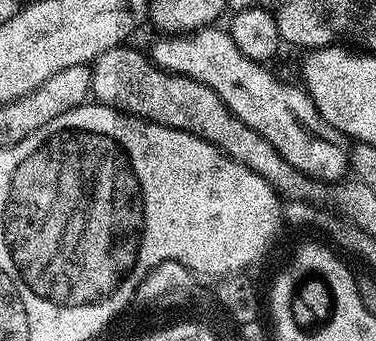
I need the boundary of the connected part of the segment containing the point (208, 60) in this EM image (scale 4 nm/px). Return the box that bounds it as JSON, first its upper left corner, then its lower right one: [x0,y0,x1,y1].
[149,28,351,182]

